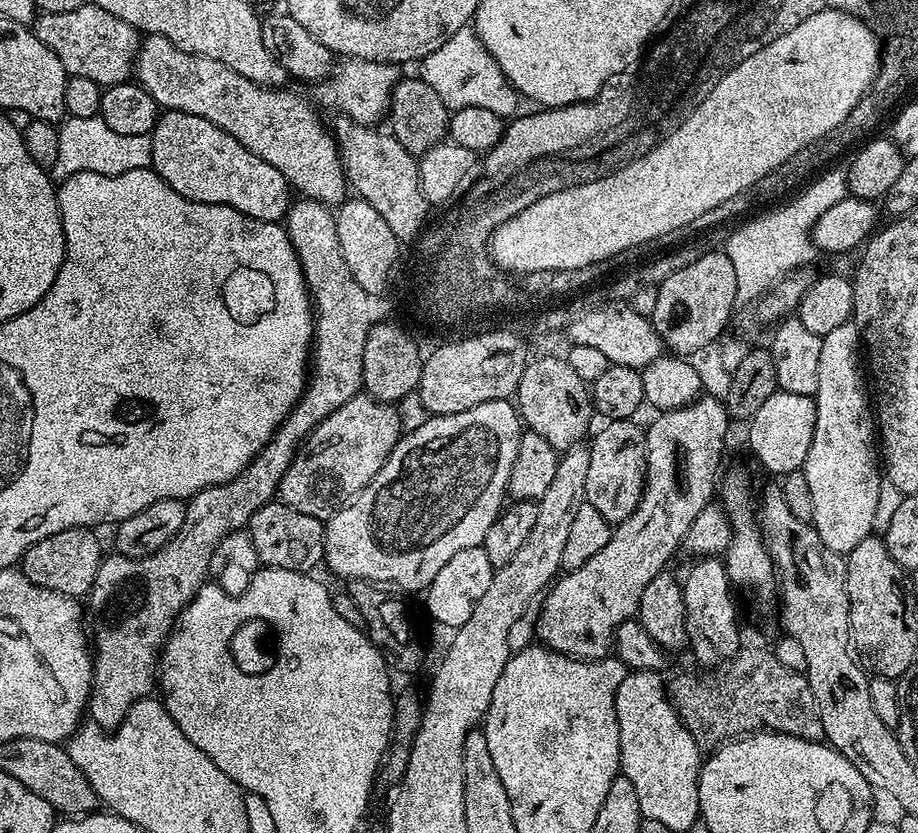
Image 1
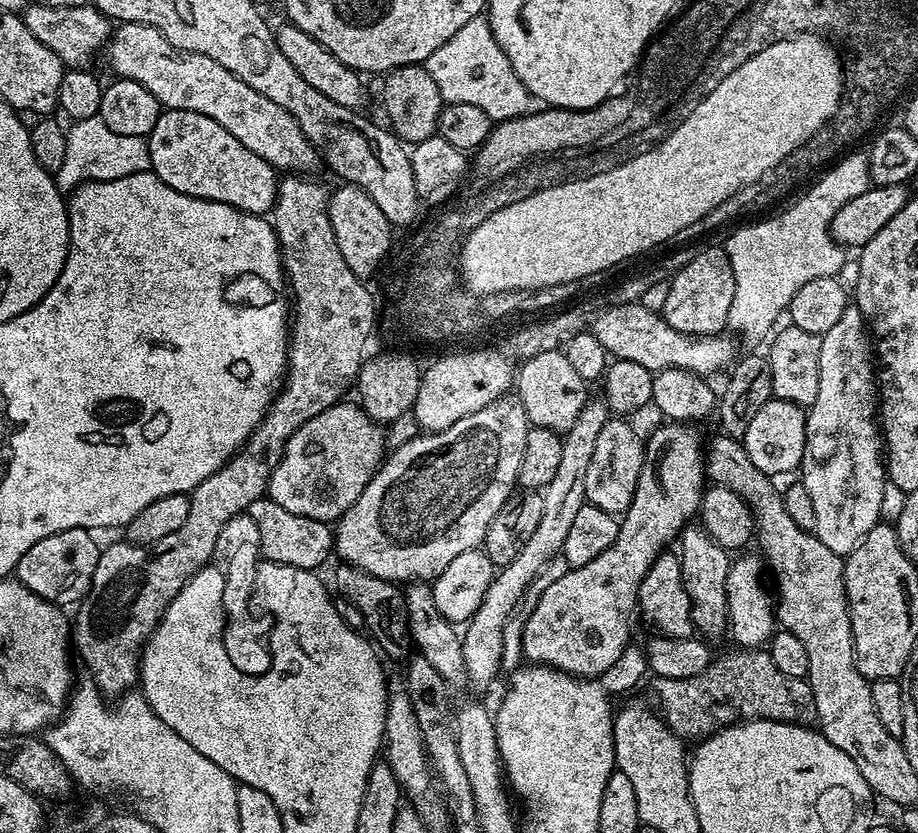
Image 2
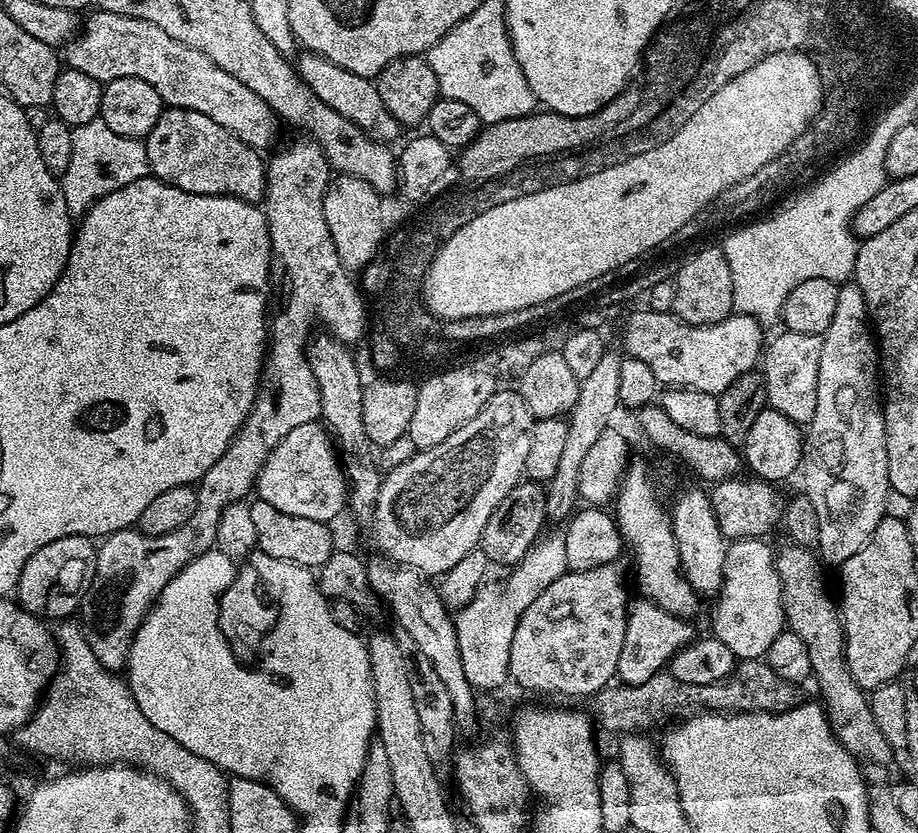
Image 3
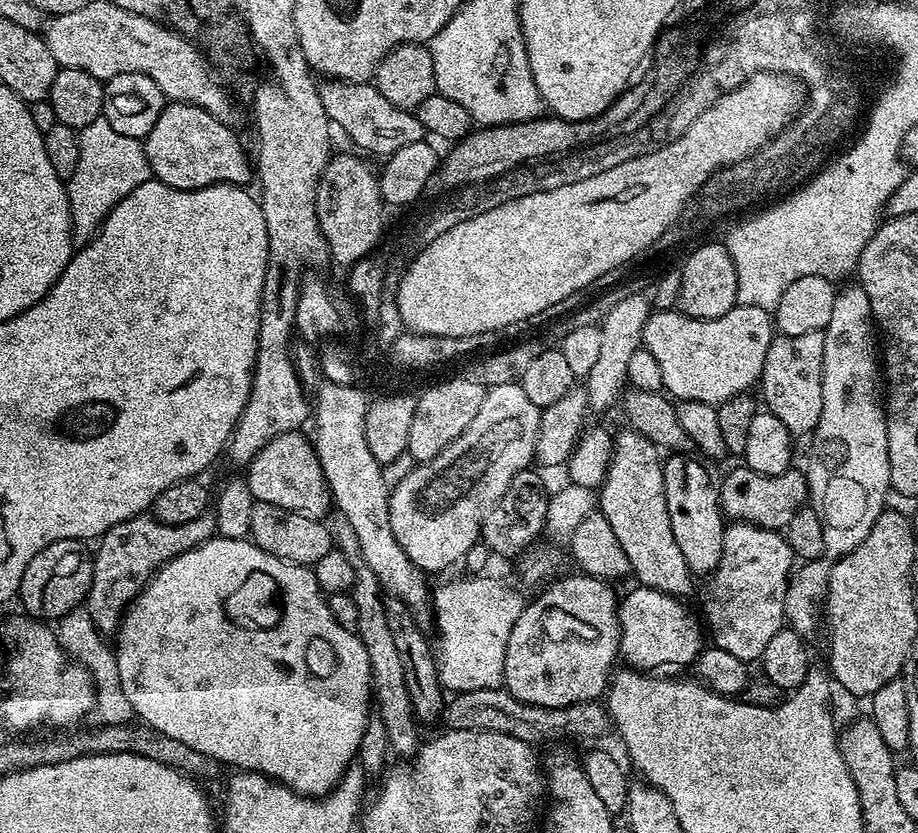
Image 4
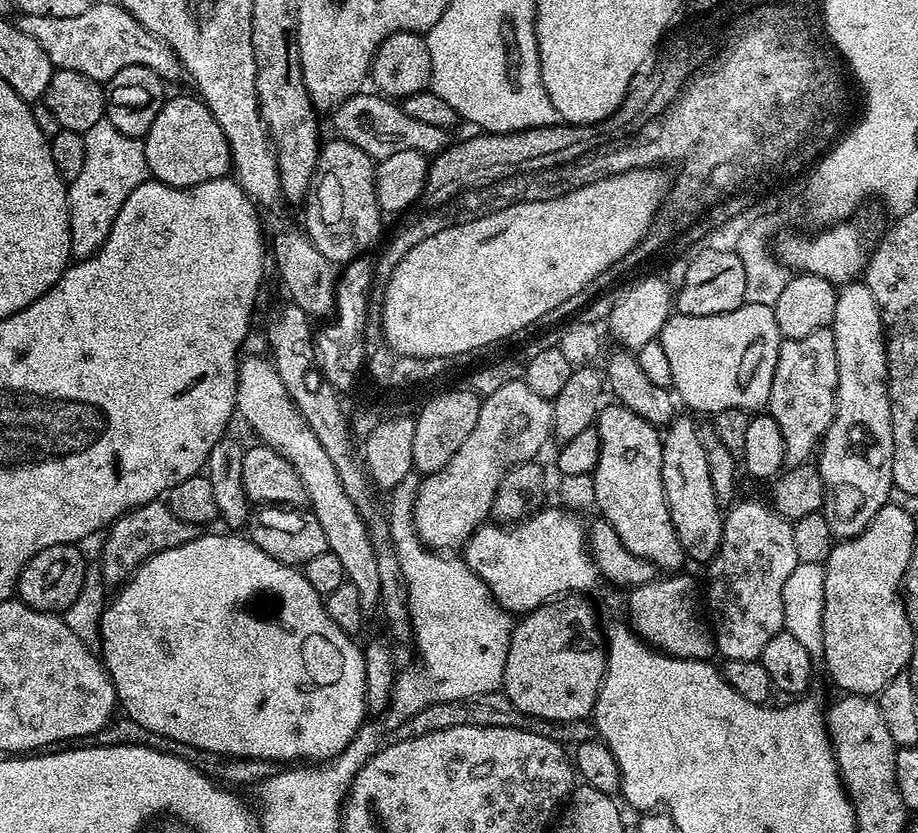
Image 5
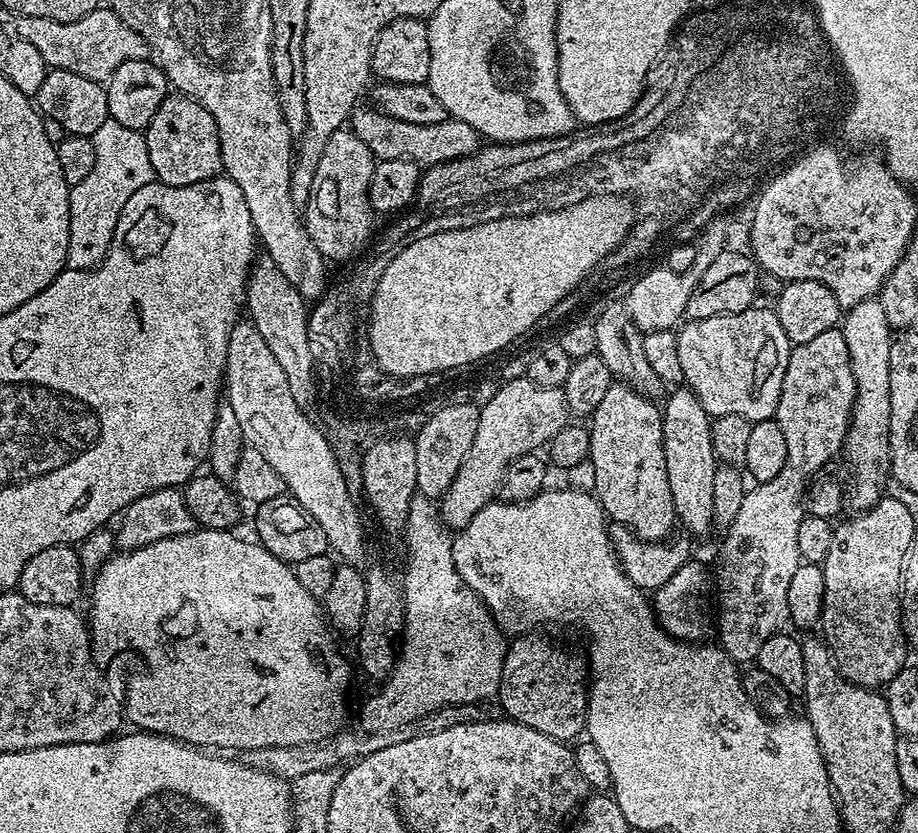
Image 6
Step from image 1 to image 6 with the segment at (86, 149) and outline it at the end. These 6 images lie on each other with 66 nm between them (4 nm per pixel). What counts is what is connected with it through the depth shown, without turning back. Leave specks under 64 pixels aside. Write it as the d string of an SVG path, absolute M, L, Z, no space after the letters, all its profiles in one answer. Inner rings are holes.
M111 118L102 122L92 135L94 142L94 170L82 178L82 182L71 185L68 190L70 198L70 246L68 247L69 268L95 268L104 261L104 256L116 237L118 218L122 214L122 206L130 202L130 194L142 190L142 186L153 183L154 173L150 166L150 150L146 150L144 132L130 130L130 126L122 126L122 122L114 122Z

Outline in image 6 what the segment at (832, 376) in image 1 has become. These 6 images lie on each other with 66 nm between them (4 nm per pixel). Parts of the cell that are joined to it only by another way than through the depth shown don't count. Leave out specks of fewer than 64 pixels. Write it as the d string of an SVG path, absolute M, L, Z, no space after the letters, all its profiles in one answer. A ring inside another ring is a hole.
M879 299L863 300L847 309L843 315L840 329L846 340L850 352L852 369L856 384L855 406L852 408L852 418L848 426L847 438L844 440L843 453L850 462L850 478L852 484L848 486L848 502L861 512L880 500L885 493L891 473L891 452L889 450L889 422L890 422L890 342L892 341L889 322L886 320L885 308Z

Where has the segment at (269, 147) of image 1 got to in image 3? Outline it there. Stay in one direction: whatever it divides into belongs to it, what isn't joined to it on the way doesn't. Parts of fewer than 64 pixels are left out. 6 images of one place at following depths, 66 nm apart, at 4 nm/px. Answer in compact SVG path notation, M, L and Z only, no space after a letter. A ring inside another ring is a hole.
M103 10L93 11L89 20L83 21L76 35L63 45L62 60L90 78L107 82L118 78L142 78L150 82L169 108L198 110L218 122L230 134L257 150L264 147L276 136L278 117L272 108L250 90L242 86L234 74L226 74L222 66L210 62L206 54L170 38L166 30L158 30L154 22L134 18L126 14L114 14Z

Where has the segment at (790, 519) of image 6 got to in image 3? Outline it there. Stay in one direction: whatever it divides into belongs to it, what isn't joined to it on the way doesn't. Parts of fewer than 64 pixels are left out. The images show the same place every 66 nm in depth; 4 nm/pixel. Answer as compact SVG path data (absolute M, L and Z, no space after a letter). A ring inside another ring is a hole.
M780 330L776 337L767 341L762 352L762 371L766 382L766 394L768 395L767 407L778 410L778 414L786 414L795 424L807 426L814 418L814 410L818 399L818 368L822 353L824 338L814 334L798 334ZM764 538L754 540L733 540L726 550L726 562L724 563L724 577L718 595L715 597L716 605L712 608L711 635L723 642L734 654L737 661L758 660L767 657L770 650L770 642L778 638L778 634L786 631L784 618L784 591L782 582L778 578L776 569L777 549L768 545L769 541Z

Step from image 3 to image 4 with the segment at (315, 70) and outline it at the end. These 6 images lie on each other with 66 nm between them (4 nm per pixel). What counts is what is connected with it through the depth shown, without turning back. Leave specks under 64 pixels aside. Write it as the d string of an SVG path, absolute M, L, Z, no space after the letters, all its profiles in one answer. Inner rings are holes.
M329 79L323 83L319 85L320 97L329 121L335 127L337 124L361 148L361 153L373 152L379 158L387 158L402 150L402 146L425 139L424 127L422 122L418 122L415 111L399 108L382 98L375 83L352 84L348 80Z

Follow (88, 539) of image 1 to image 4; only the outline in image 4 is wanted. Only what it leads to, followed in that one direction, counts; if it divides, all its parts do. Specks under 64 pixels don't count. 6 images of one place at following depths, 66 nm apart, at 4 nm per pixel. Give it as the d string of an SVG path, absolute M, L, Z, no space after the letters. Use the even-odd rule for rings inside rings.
M63 540L46 546L34 558L22 574L18 600L24 603L23 611L34 620L55 622L66 615L71 608L81 607L85 603L92 585L92 557L83 543L78 540Z

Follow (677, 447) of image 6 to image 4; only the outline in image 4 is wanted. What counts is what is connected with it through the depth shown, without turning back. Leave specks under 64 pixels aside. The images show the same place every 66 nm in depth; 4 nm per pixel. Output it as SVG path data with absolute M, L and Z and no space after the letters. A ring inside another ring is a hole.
M672 454L663 461L666 510L670 514L670 530L678 541L678 550L686 558L686 566L697 577L715 572L722 558L722 542L726 517L720 510L720 494L712 476L692 454Z

